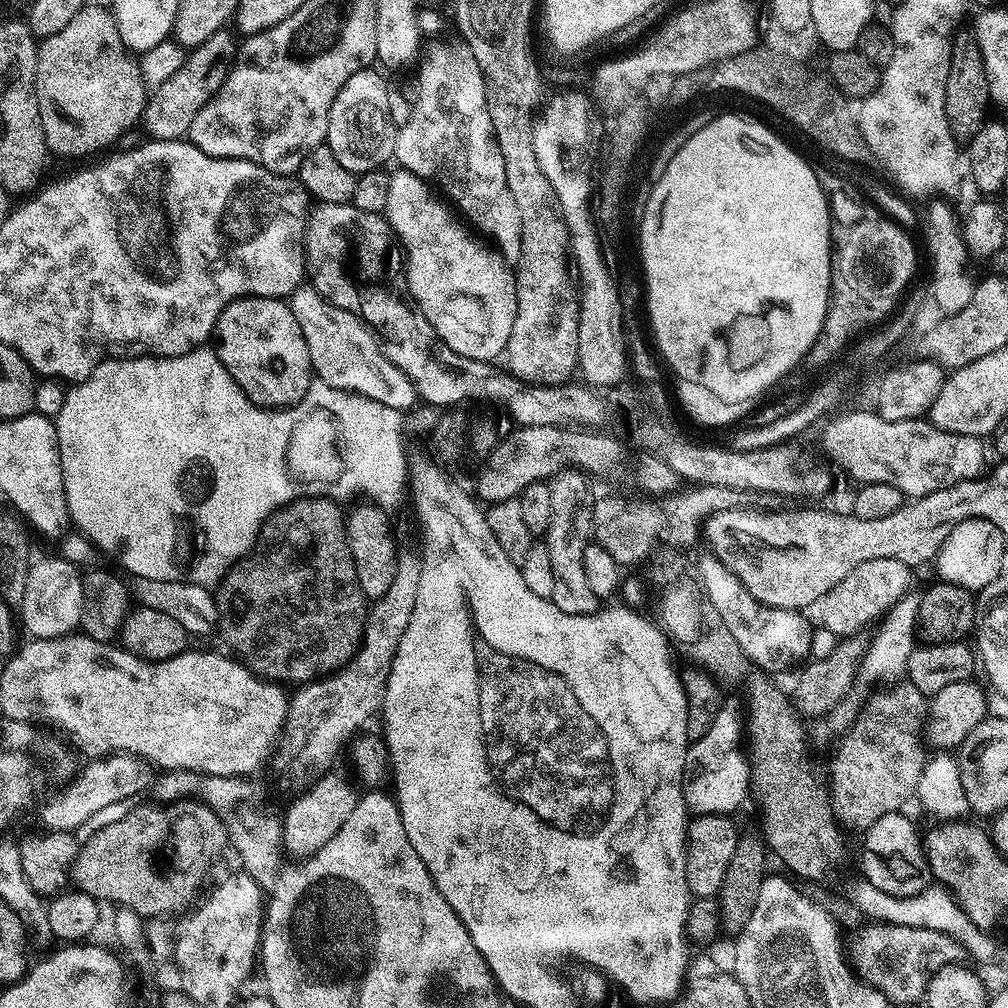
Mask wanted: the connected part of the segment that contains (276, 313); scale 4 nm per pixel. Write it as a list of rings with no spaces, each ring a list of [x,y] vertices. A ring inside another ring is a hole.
[[[244,296],[240,300],[231,300],[222,310],[216,323],[215,343],[220,343],[218,355],[233,382],[260,408],[279,410],[291,408],[306,394],[312,385],[314,373],[311,364],[310,350],[301,326],[294,318],[288,302],[275,296]]]

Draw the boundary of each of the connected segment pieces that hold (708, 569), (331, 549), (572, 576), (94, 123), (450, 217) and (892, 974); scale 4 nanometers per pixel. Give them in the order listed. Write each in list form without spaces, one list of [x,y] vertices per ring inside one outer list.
[[[705,554],[700,560],[702,591],[713,603],[726,628],[737,640],[749,661],[758,664],[788,664],[807,657],[811,650],[814,628],[795,608],[771,608],[754,598],[746,586],[717,556]]]
[[[305,494],[299,500],[291,500],[283,508],[277,508],[264,521],[258,537],[259,547],[268,549],[253,551],[247,558],[237,560],[222,581],[228,604],[236,615],[236,636],[241,646],[254,659],[260,660],[265,673],[273,672],[268,673],[273,677],[311,682],[326,676],[352,659],[364,636],[370,600],[358,582],[352,548],[348,543],[345,509],[336,504],[339,503],[331,496]]]
[[[572,482],[570,484],[570,504],[568,506],[568,526],[562,528],[548,528],[544,536],[544,543],[550,550],[550,564],[554,571],[554,590],[551,599],[558,610],[566,614],[579,616],[595,616],[602,607],[602,597],[592,590],[586,577],[584,550],[594,534],[593,514],[595,499],[588,483]]]
[[[92,2],[85,3],[85,6],[74,15],[74,19],[64,26],[62,30],[56,31],[54,35],[45,37],[39,43],[38,56],[38,90],[40,113],[42,114],[43,132],[46,134],[46,142],[51,153],[62,154],[64,156],[80,156],[84,152],[92,152],[95,148],[102,148],[112,140],[116,139],[124,130],[132,127],[143,117],[144,107],[148,99],[148,86],[142,75],[142,70],[137,59],[128,51],[128,48],[121,40],[118,33],[116,19],[111,11],[104,5],[96,6]]]
[[[403,170],[391,173],[386,218],[394,218],[394,210],[396,221],[391,225],[406,257],[408,290],[416,300],[416,305],[426,314],[430,326],[434,326],[434,330],[446,342],[446,346],[450,346],[450,350],[466,358],[495,361],[495,356],[499,357],[503,353],[510,338],[510,329],[514,326],[518,310],[515,271],[495,247],[473,235],[465,221],[433,191],[429,181],[420,176]]]
[[[872,922],[864,932],[864,952],[880,967],[880,980],[889,1001],[904,1004],[907,1000],[920,1000],[928,988],[930,978],[938,969],[947,964],[958,964],[960,948],[948,940],[947,936],[937,935],[936,930],[918,926],[898,926]]]

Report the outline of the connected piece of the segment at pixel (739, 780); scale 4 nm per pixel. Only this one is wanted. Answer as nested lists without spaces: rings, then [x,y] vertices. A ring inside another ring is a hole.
[[[729,702],[722,703],[710,730],[688,745],[686,780],[690,785],[690,804],[697,813],[732,814],[748,792],[750,796],[752,765],[749,757],[744,757],[744,748],[740,745],[746,733],[746,712],[741,705],[740,708]]]

